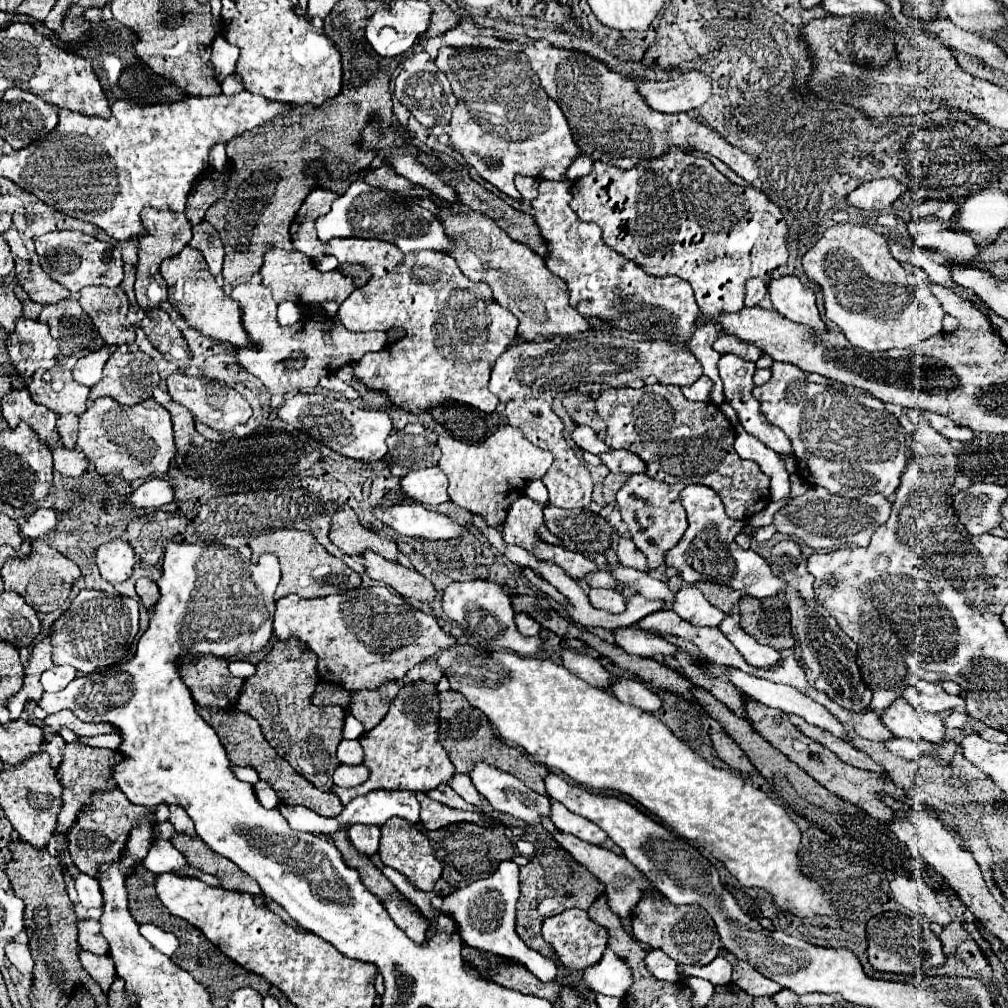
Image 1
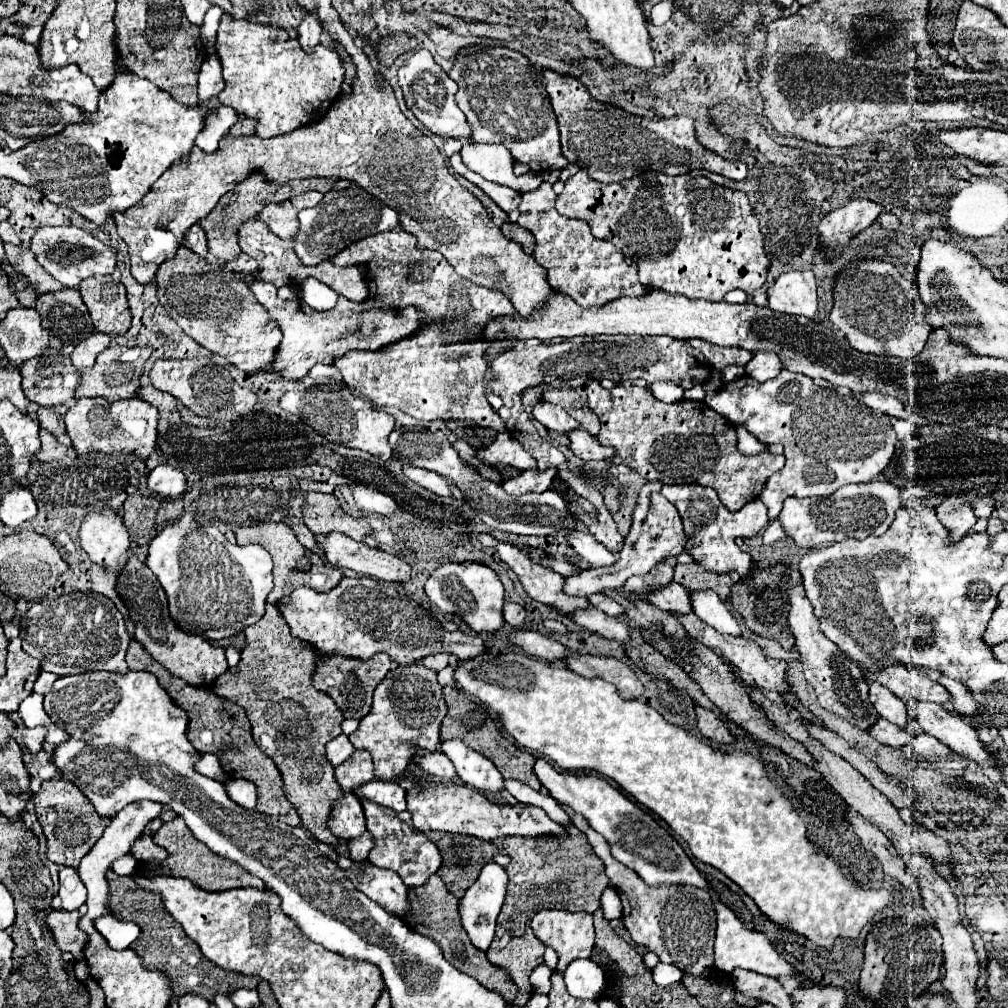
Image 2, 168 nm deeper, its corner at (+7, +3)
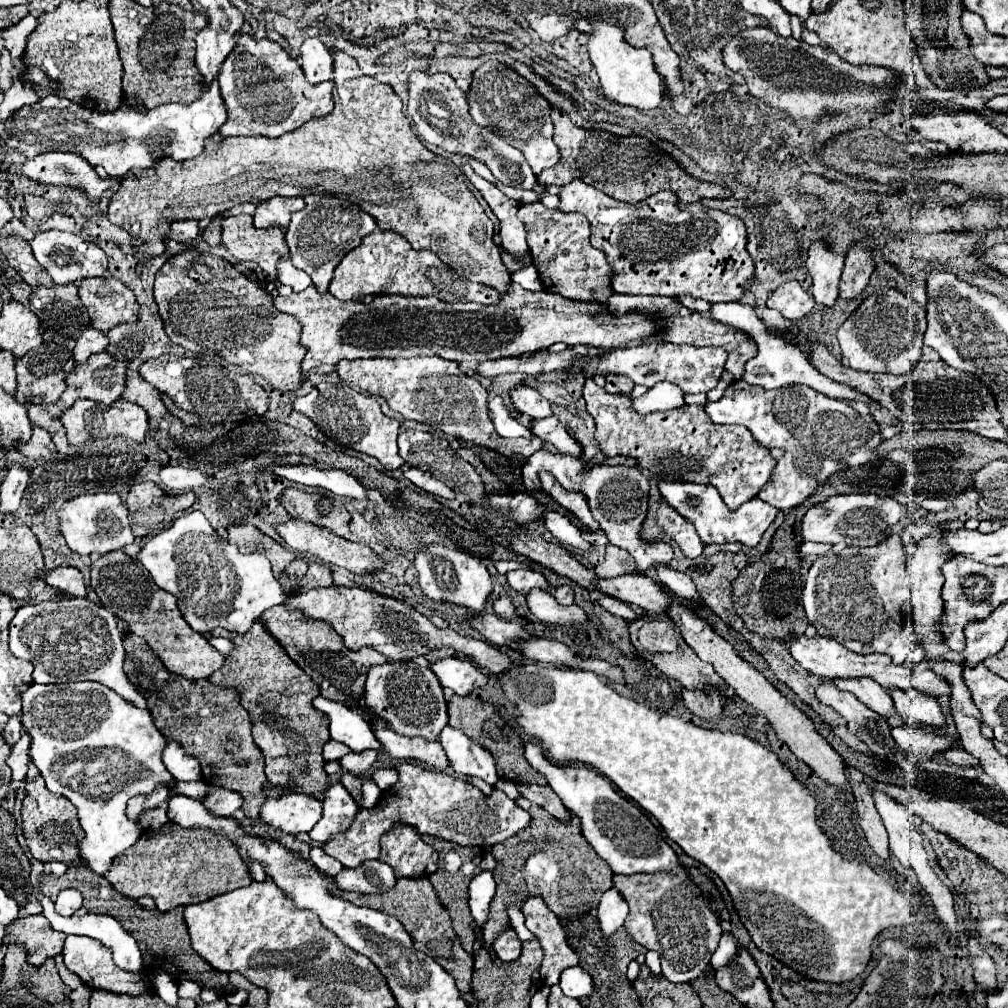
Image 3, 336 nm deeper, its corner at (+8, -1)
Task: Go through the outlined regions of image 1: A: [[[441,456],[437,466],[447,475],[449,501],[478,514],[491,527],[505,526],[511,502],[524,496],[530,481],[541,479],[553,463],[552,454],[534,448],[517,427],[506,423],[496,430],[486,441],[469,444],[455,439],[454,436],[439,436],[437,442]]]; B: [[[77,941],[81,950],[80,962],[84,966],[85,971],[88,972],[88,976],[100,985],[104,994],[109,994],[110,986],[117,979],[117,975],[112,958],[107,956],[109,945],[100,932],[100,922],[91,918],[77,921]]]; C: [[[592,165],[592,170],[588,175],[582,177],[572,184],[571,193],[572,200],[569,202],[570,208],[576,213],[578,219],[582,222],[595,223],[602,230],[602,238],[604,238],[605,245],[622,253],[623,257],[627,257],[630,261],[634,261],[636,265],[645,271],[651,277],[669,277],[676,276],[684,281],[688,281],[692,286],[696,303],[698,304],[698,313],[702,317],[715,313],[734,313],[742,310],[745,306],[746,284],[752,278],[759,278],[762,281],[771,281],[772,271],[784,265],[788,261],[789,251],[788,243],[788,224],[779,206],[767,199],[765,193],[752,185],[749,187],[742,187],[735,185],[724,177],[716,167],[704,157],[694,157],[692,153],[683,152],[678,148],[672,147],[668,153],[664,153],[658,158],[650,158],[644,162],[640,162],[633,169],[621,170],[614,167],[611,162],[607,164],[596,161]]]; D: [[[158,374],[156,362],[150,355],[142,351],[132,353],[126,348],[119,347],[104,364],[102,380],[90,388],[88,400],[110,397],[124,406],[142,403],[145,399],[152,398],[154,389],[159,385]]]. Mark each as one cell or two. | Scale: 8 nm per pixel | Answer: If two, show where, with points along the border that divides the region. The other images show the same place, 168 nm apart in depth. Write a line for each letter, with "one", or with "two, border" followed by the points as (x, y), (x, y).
A: one
B: two, border (81, 950), (88, 950), (95, 954), (106, 956)
C: one
D: one

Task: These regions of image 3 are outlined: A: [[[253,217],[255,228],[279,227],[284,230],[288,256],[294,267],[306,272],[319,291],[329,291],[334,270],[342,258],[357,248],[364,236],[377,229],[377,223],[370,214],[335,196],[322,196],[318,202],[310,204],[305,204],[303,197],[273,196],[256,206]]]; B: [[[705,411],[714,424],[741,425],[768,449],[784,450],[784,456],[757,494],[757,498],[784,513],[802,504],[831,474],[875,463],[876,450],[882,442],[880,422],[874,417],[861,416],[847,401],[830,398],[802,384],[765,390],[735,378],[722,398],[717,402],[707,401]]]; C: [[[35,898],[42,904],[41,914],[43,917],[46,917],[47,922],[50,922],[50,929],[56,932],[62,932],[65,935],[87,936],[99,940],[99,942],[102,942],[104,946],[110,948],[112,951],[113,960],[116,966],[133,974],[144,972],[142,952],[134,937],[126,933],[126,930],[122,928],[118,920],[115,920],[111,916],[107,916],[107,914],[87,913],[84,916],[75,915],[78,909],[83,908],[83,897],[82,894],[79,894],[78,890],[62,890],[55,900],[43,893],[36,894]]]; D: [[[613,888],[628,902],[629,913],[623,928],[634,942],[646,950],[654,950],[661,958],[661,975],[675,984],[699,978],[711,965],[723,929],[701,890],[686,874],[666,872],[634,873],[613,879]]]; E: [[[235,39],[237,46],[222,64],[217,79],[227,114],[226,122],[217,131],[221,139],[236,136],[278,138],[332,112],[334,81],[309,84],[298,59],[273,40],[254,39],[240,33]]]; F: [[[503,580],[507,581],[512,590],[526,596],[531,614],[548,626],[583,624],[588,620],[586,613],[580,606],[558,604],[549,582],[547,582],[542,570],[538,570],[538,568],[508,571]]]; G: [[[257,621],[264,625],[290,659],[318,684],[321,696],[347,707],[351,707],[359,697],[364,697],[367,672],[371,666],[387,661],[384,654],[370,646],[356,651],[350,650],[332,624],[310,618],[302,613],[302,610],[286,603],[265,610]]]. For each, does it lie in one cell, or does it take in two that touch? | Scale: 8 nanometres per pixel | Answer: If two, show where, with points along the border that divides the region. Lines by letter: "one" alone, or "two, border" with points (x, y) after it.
A: two, border (305, 204), (290, 216), (284, 230)
B: one
C: two, border (54, 900), (54, 909), (58, 913), (63, 916), (74, 915)
D: one
E: one
F: two, border (551, 590), (533, 587), (524, 594)
G: one

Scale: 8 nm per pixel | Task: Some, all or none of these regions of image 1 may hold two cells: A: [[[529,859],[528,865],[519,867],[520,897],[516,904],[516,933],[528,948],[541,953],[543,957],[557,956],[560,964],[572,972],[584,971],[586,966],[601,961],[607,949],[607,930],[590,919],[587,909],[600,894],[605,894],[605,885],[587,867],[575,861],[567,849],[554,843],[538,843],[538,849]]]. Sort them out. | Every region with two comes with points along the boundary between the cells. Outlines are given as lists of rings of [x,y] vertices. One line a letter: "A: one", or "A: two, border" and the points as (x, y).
A: two, border (586, 910), (570, 907), (547, 917), (541, 923), (541, 936), (551, 946), (556, 955)

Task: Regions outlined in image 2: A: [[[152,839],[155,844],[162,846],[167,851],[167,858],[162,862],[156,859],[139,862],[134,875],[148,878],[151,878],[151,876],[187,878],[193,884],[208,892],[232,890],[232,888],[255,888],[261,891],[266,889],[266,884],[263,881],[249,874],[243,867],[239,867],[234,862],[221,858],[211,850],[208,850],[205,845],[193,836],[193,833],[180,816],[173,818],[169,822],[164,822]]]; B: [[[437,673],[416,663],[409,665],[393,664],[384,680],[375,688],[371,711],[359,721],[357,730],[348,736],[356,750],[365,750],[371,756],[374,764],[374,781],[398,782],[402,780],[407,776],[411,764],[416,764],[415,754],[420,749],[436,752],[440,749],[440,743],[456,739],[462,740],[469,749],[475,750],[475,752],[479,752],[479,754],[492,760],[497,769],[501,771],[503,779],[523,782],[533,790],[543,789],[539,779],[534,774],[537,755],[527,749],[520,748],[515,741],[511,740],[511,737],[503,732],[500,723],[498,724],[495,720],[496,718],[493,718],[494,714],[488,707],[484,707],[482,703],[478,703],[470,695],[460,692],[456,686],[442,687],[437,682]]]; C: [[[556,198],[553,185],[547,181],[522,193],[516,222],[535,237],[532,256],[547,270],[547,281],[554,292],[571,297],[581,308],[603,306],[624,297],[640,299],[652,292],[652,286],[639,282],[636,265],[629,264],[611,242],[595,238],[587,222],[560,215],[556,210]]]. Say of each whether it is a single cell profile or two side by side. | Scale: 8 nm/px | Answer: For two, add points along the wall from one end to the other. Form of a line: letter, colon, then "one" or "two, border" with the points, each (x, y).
A: one
B: two, border (442, 687), (441, 692), (446, 705), (446, 713), (439, 727), (440, 742)
C: one

